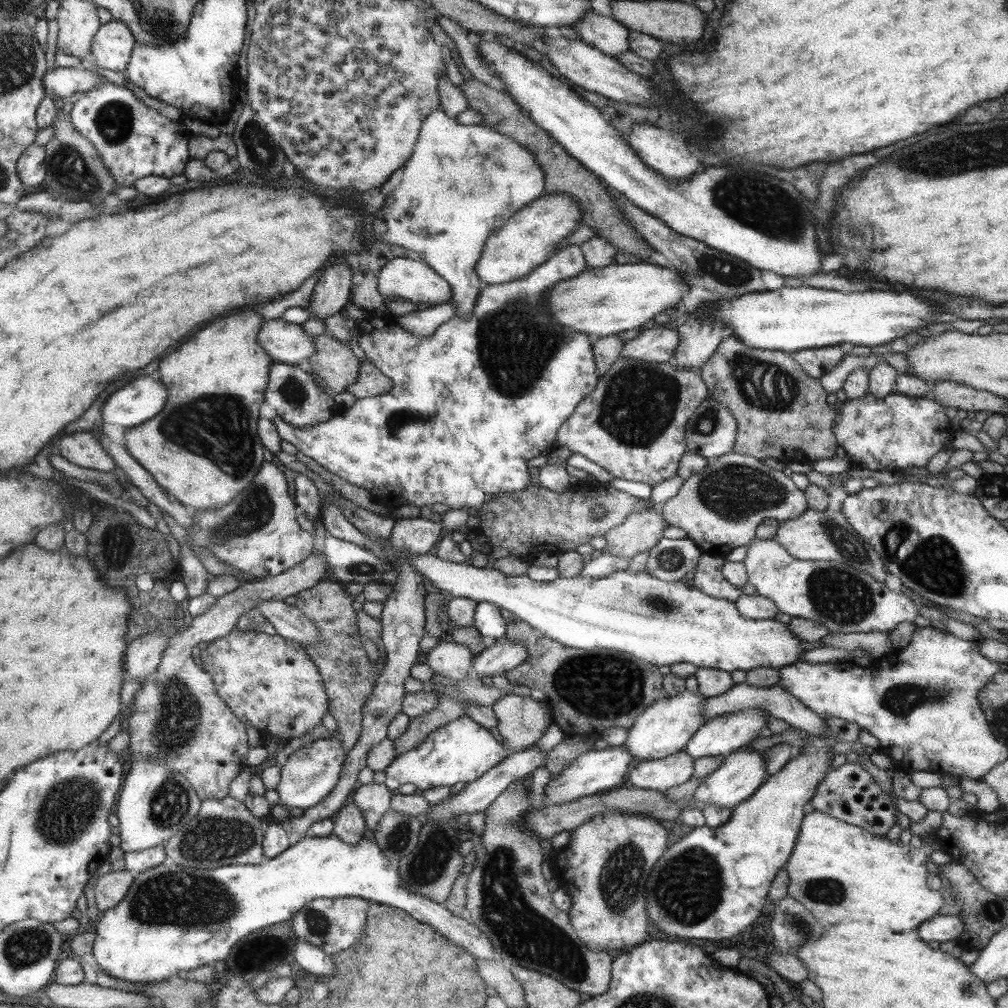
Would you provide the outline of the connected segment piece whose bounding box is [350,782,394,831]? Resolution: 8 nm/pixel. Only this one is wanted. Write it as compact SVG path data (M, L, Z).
M383 783L357 785L351 794L351 803L357 806L359 813L365 821L365 831L373 830L381 815L390 809L390 800L394 792L390 791Z

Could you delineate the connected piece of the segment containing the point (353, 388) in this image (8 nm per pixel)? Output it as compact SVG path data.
M364 358L359 364L358 378L346 390L357 400L365 400L367 397L387 394L392 387L393 381L390 377L375 367L369 359Z

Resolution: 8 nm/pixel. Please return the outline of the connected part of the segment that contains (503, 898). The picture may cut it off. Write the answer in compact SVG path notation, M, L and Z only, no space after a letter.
M513 780L513 782L511 782L511 784L509 784L509 786L503 790L502 794L499 795L498 798L495 799L494 802L491 803L490 806L484 811L483 833L479 836L477 841L480 841L483 845L485 854L473 862L473 868L471 872L467 874L469 878L467 880L467 885L465 886L465 910L471 917L468 921L473 924L473 926L477 927L477 929L482 932L482 935L484 935L491 942L492 948L494 949L493 958L501 959L507 965L521 966L521 968L526 968L554 978L561 984L565 985L565 987L581 994L588 994L590 997L602 995L610 986L609 974L611 974L611 956L609 956L609 954L605 954L605 952L595 953L587 949L586 945L582 944L582 940L580 940L580 938L577 936L574 928L569 926L569 920L567 920L567 916L565 916L561 910L557 910L557 908L551 904L551 892L547 890L547 886L545 886L545 880L541 878L541 872L539 872L539 868L541 868L541 862L543 862L543 856L545 856L545 854L541 852L539 840L537 840L535 836L531 836L531 832L527 832L525 828L519 828L521 824L517 824L519 816L521 816L521 814L523 814L527 808L531 807L527 794L528 792L525 790L525 786L523 786L521 780Z

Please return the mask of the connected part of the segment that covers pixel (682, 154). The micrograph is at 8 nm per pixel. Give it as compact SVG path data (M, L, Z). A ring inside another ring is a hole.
M633 125L625 140L631 151L635 152L647 167L667 179L688 179L689 174L699 168L699 160L691 156L689 146L685 146L683 138L679 134L667 134L667 130L660 129L658 125Z

